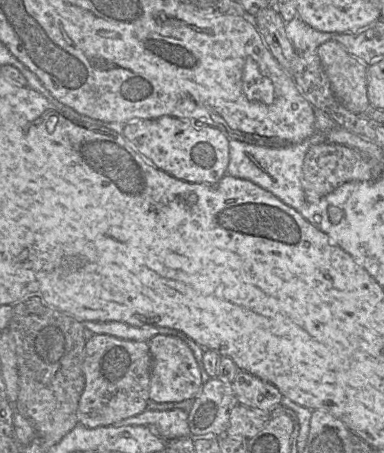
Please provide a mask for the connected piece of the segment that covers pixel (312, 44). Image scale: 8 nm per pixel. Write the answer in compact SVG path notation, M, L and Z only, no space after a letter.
M299 17L286 23L285 31L295 50L301 54L317 54L318 47L340 33L325 33L313 29Z

